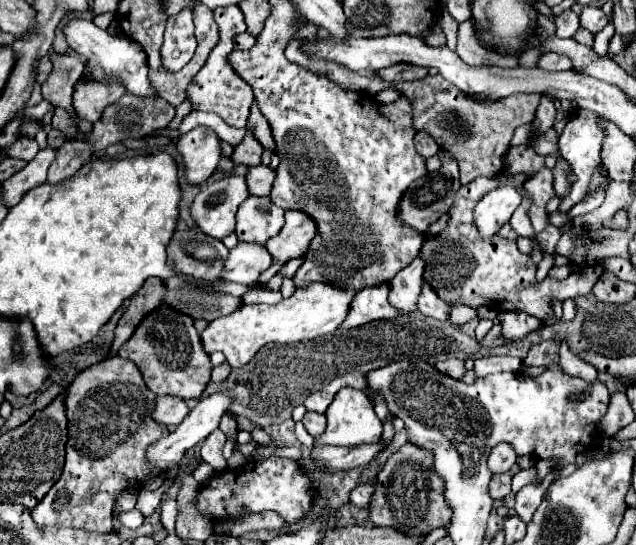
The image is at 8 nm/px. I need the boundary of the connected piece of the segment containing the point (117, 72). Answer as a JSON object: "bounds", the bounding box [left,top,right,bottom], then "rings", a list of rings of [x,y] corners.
{"bounds":[62,17,156,95],"rings":[[[74,17],[70,19],[64,27],[62,33],[66,37],[66,43],[70,49],[74,49],[82,59],[86,59],[88,73],[94,79],[110,79],[110,77],[120,77],[126,85],[126,89],[132,95],[156,95],[148,83],[148,65],[146,65],[146,55],[140,51],[140,45],[132,39],[126,37],[112,37],[106,31],[98,29],[90,19],[84,17]]]}

